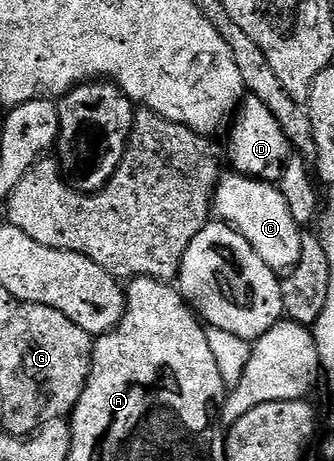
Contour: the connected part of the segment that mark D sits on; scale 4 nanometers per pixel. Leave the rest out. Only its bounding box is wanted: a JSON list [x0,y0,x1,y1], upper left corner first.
[226,95,294,182]

